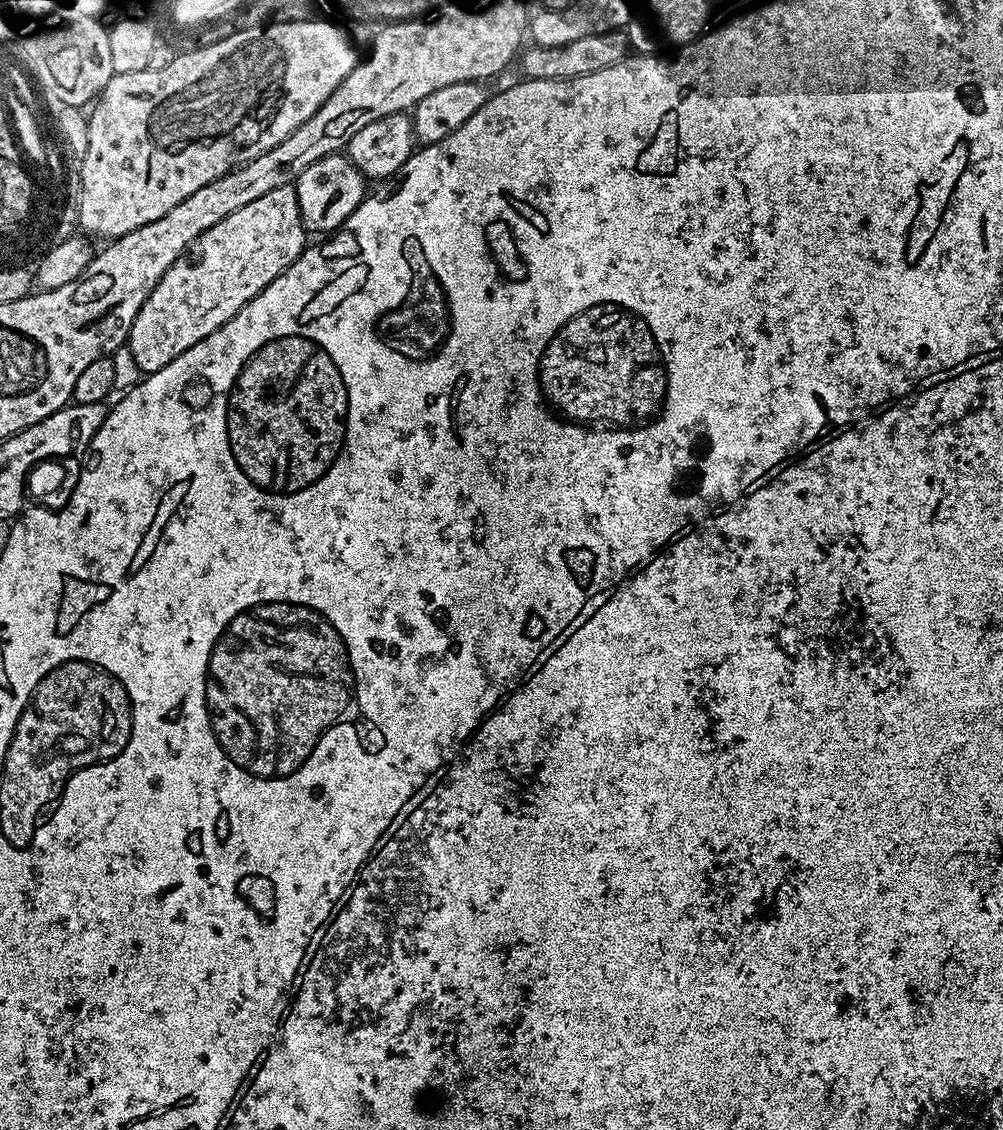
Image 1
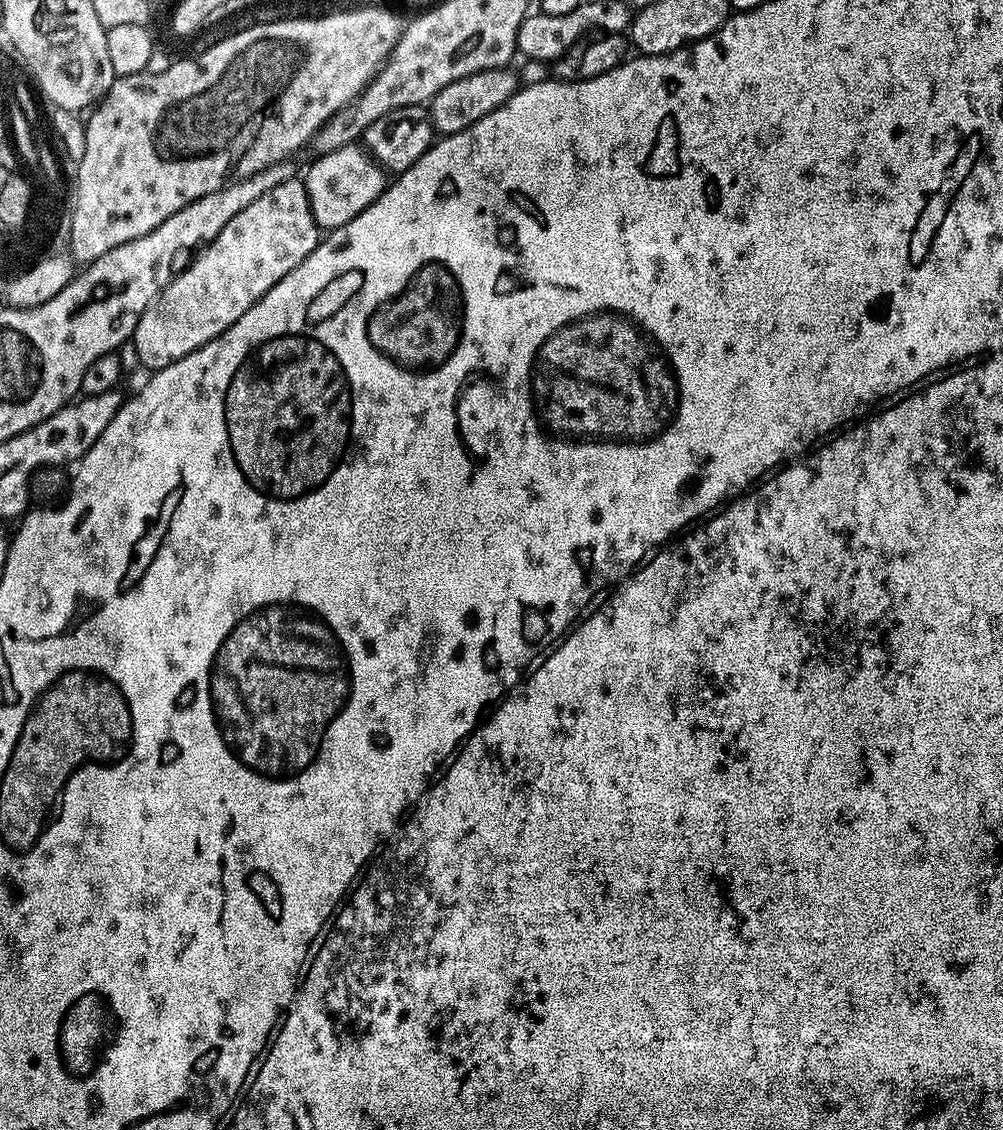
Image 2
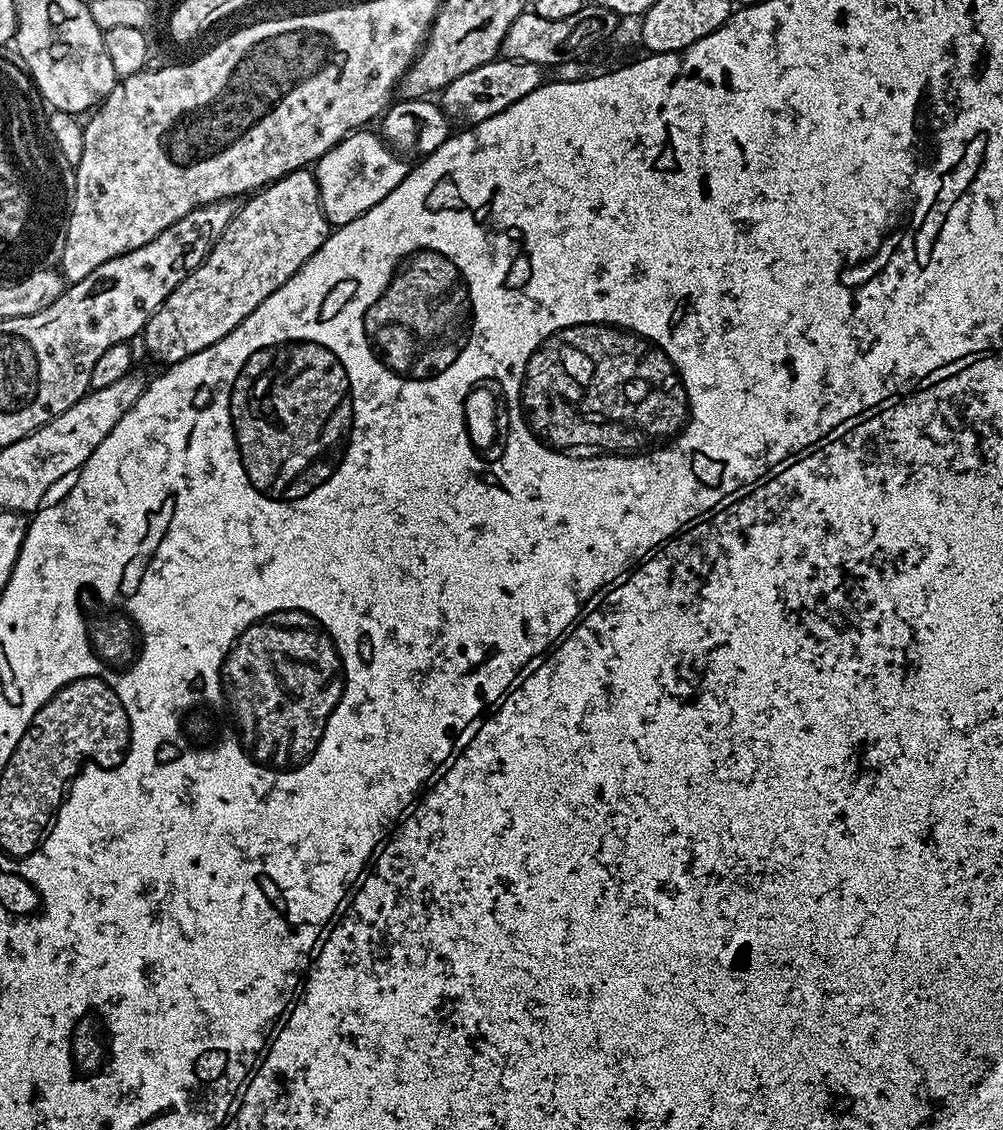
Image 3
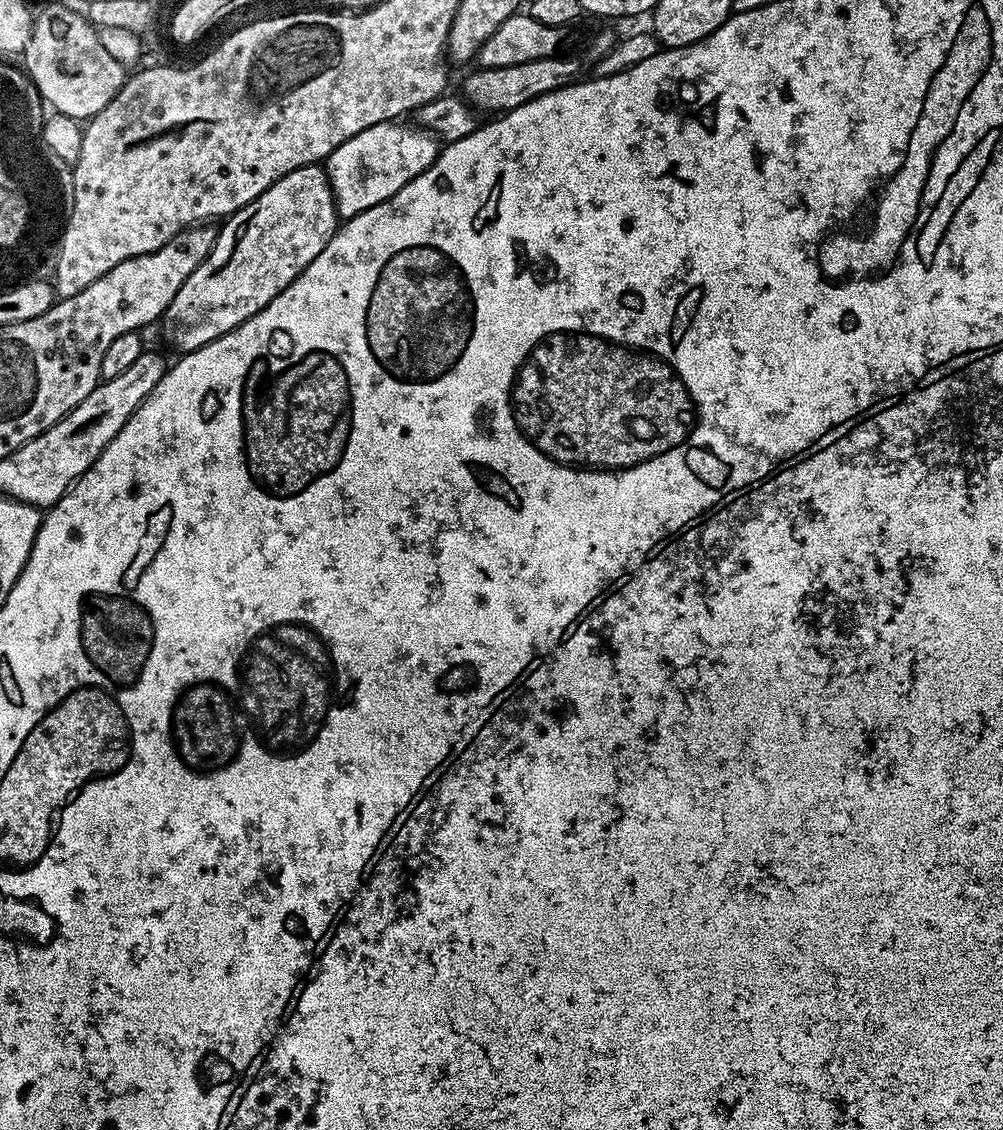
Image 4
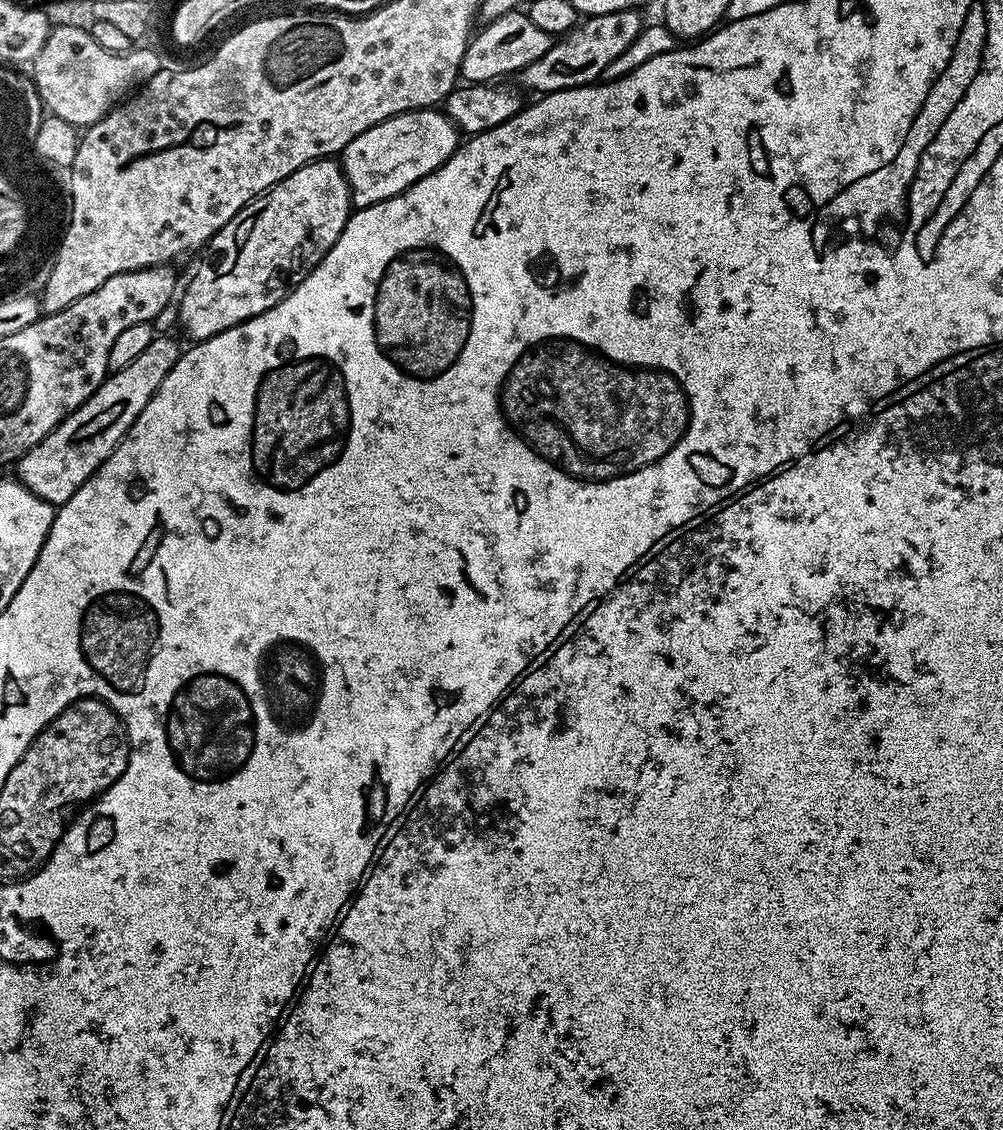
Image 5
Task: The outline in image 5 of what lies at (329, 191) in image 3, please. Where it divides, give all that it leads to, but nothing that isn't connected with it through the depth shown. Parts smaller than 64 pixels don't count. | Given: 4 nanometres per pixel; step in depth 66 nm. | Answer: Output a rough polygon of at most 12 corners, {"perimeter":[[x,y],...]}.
{"perimeter":[[435,107],[370,126],[342,153],[352,207],[402,194],[456,153]]}

